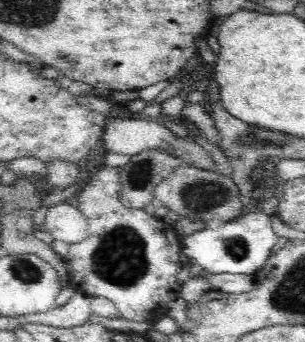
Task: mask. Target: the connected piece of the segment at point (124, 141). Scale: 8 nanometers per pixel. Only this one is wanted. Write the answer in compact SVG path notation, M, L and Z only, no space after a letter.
M108 117L106 118L106 126L104 130L104 146L109 152L116 152L116 154L129 154L133 155L148 149L164 149L164 151L182 159L185 164L192 164L204 170L212 170L214 162L210 152L204 147L198 145L195 141L190 139L183 139L177 137L177 134L170 129L160 125L159 120L147 121L140 118L120 118Z

